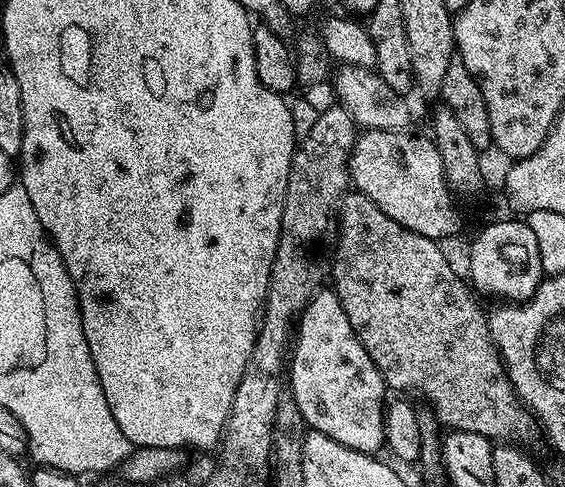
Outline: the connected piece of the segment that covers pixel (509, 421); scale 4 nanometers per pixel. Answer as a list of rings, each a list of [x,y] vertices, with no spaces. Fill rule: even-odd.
[[[356,191],[346,192],[341,198],[339,225],[340,221],[341,238],[333,253],[332,284],[343,311],[347,311],[347,319],[351,319],[355,335],[363,343],[367,355],[371,355],[386,386],[390,390],[418,393],[446,430],[475,431],[497,443],[510,439],[525,443],[521,441],[528,439],[533,425],[535,429],[535,418],[521,402],[505,373],[505,364],[489,334],[486,310],[481,310],[474,290],[457,278],[452,263],[440,249],[442,246],[415,231],[407,231],[407,227],[395,223],[395,219],[383,215],[367,195]]]

